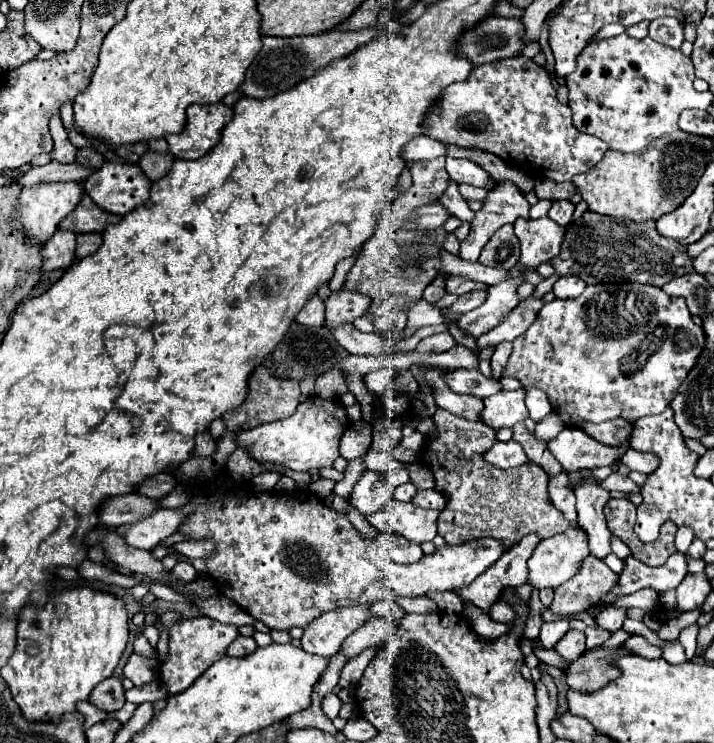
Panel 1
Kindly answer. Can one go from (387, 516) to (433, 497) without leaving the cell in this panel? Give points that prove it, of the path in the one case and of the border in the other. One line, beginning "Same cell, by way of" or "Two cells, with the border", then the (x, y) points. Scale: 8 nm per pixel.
Two cells, with the border (412, 502), (416, 507), (419, 507), (420, 509), (437, 509), (442, 511)

